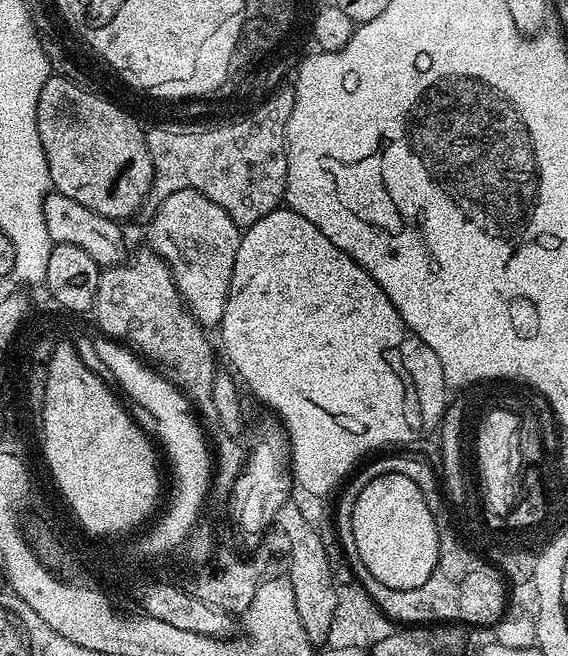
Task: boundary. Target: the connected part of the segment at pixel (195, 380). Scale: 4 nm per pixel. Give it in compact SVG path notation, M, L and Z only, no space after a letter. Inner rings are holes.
M143 247L123 262L101 271L91 315L96 315L96 324L105 337L133 350L188 397L204 432L214 445L215 487L228 490L243 469L246 448L236 441L233 433L225 430L218 409L214 407L212 384L216 381L218 369L212 344L208 341L209 333L189 314L167 262L151 247Z

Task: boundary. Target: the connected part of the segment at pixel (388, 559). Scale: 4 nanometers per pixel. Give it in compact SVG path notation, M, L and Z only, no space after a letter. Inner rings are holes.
M382 474L359 489L356 501L350 504L350 519L354 530L354 546L358 546L358 554L362 554L362 562L366 570L378 578L382 586L390 586L394 590L409 592L430 574L434 574L434 566L438 562L438 530L433 505L422 494L422 490L406 474Z

